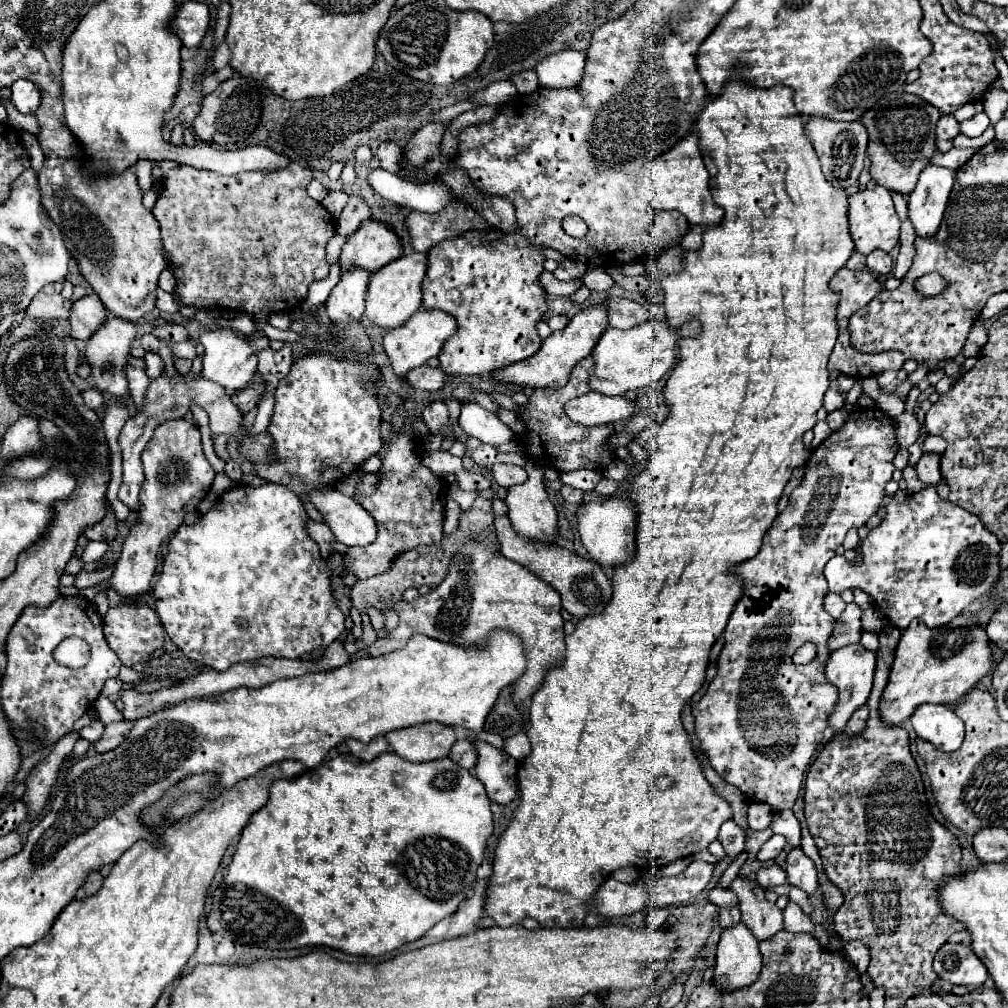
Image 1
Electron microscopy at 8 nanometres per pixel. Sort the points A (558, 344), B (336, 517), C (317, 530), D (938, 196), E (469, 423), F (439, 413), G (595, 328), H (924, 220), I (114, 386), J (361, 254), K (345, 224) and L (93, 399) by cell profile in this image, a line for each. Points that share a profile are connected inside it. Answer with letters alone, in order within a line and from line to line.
A G
B
C
D H
E
F
I
J
K
L

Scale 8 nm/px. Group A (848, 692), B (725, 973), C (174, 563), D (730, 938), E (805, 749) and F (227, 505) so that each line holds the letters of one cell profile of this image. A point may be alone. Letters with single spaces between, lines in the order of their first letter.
A
B D
C F
E

